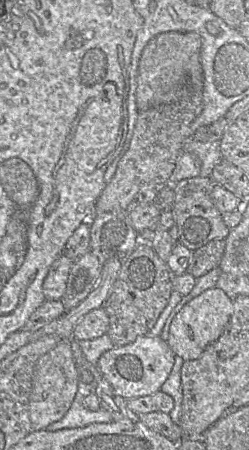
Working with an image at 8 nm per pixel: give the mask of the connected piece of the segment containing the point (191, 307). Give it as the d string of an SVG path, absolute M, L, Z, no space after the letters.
M219 288L208 289L187 303L175 316L170 325L167 344L184 361L196 360L210 344L218 340L232 313L232 299Z

